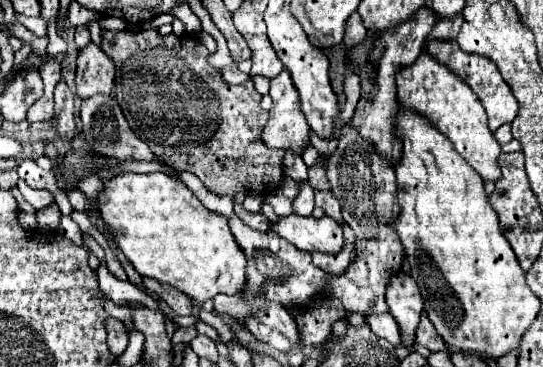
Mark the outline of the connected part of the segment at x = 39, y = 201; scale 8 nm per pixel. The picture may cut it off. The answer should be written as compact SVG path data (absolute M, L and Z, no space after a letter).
M18 181L17 187L24 199L27 199L35 209L41 209L53 203L53 195L50 191L35 191L26 185L25 181Z

